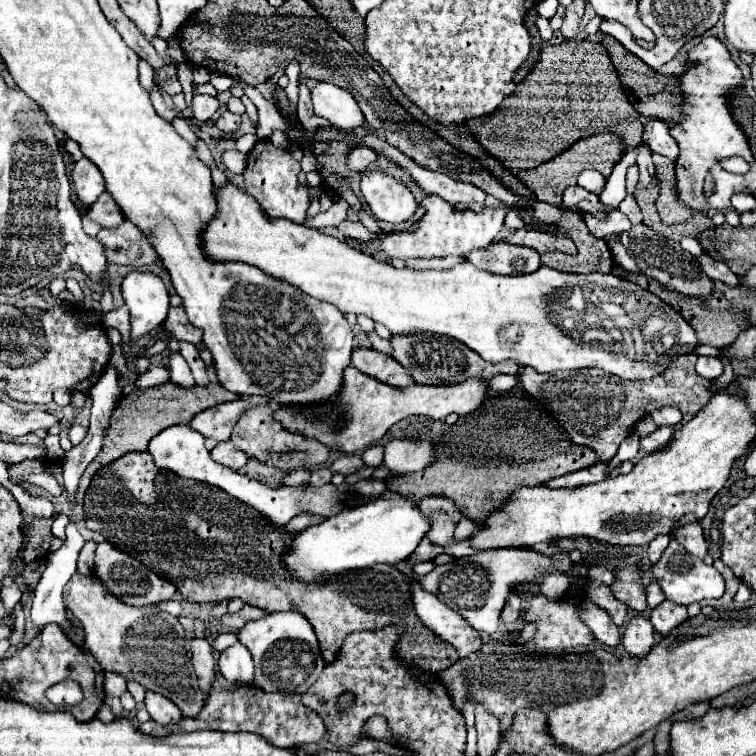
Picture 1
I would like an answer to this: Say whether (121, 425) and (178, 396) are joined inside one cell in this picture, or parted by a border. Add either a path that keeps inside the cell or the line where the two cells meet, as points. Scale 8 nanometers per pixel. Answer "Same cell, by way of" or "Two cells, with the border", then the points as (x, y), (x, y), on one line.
Same cell, by way of (141, 424), (175, 406)

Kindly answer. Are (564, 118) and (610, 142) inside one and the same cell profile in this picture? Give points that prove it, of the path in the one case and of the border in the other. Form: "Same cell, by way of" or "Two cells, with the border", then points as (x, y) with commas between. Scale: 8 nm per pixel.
Two cells, with the border (538, 166), (560, 155), (562, 151), (571, 147), (578, 139), (597, 135), (598, 133), (614, 132), (621, 135), (625, 143), (625, 152)

